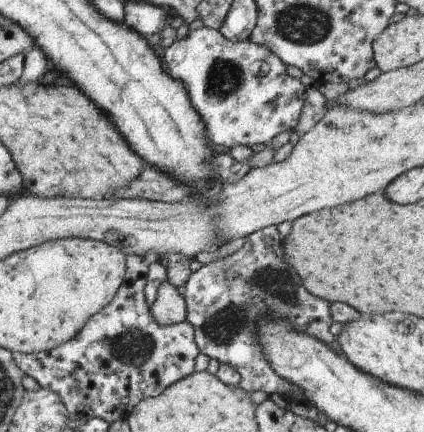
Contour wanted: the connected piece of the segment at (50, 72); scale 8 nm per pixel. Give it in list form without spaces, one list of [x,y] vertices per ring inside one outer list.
[[[34,44],[25,53],[25,62],[22,75],[17,79],[20,85],[32,82],[59,83],[63,81],[62,76],[51,61],[46,57],[46,53]]]

